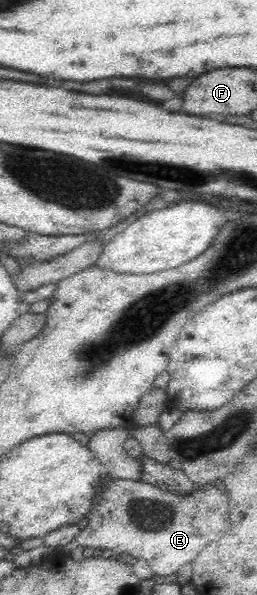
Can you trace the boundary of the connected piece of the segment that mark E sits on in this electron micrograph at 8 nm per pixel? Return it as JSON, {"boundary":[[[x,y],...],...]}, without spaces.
{"boundary":[[[113,479],[104,488],[98,506],[88,516],[87,526],[70,544],[61,546],[60,551],[68,552],[76,546],[92,546],[122,552],[138,560],[145,561],[152,569],[154,578],[170,576],[183,566],[197,560],[205,546],[224,536],[231,529],[231,506],[226,490],[216,488],[213,483],[198,485],[198,490],[190,494],[174,494],[142,480]]]}

